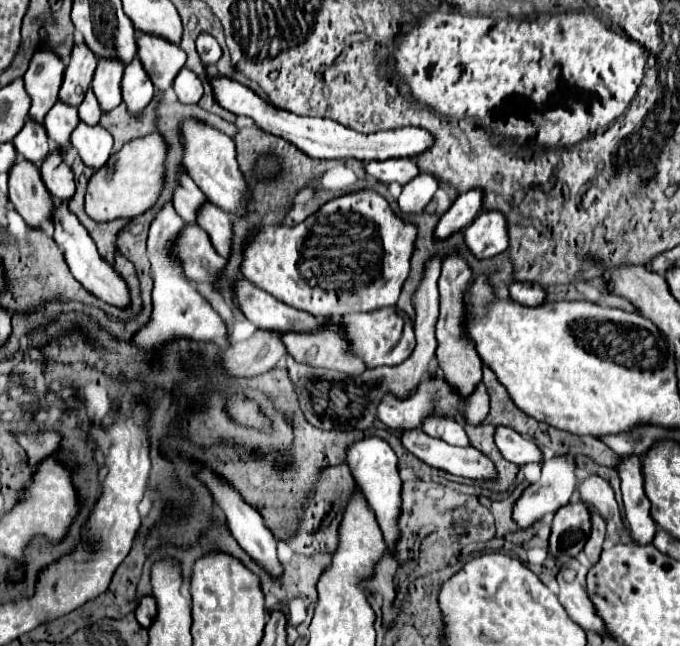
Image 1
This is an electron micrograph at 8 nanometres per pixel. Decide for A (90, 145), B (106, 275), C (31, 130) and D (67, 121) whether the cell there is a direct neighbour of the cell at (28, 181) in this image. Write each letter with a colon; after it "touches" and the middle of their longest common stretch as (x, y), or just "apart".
A: apart
B: touches (51, 209)
C: touches (28, 160)
D: apart

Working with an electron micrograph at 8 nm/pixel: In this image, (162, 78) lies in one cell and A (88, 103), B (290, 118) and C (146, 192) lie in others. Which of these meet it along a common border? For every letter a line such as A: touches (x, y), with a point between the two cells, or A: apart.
A: apart
B: apart
C: apart

